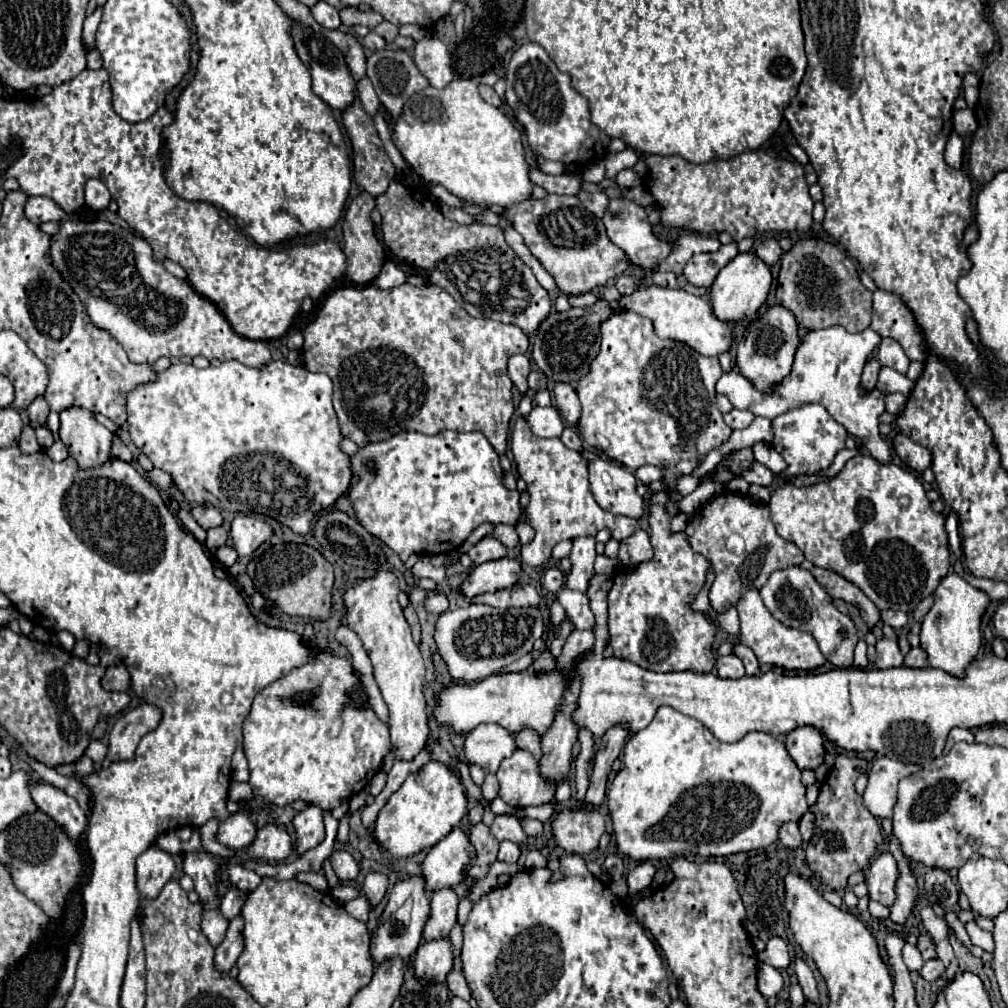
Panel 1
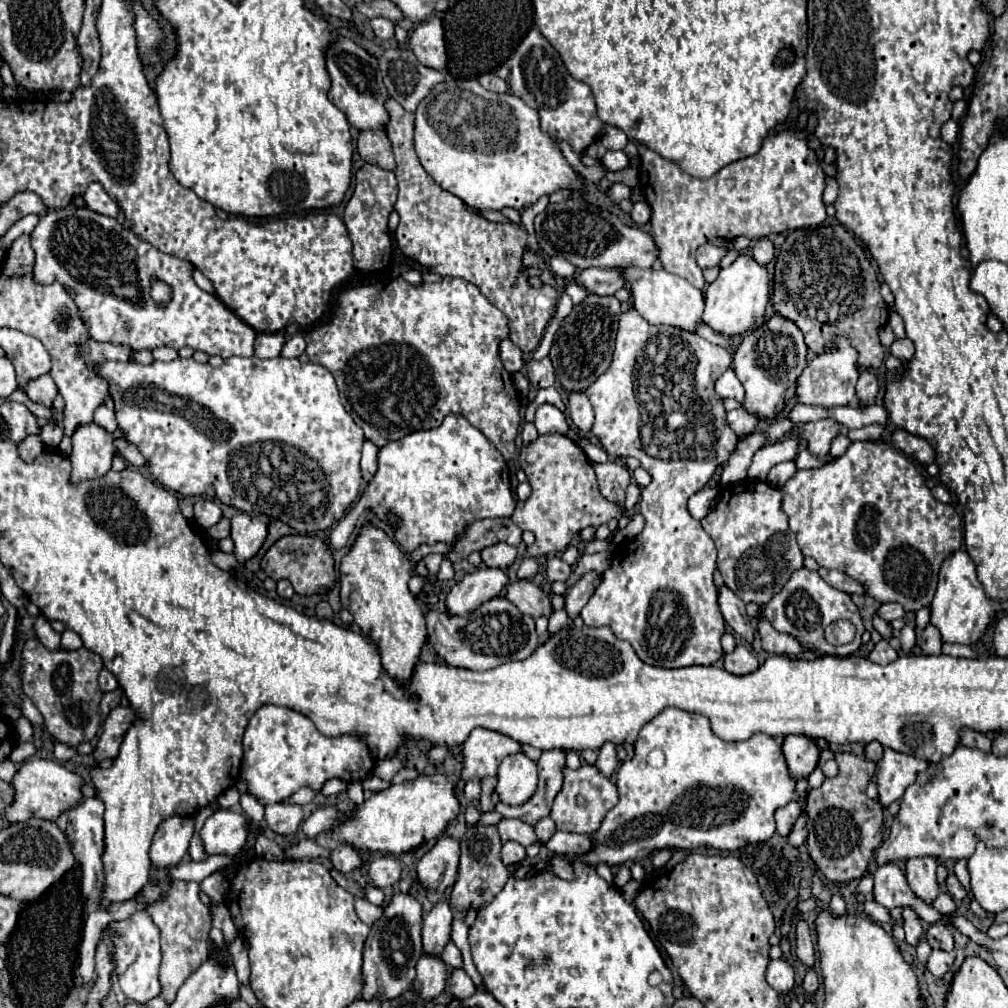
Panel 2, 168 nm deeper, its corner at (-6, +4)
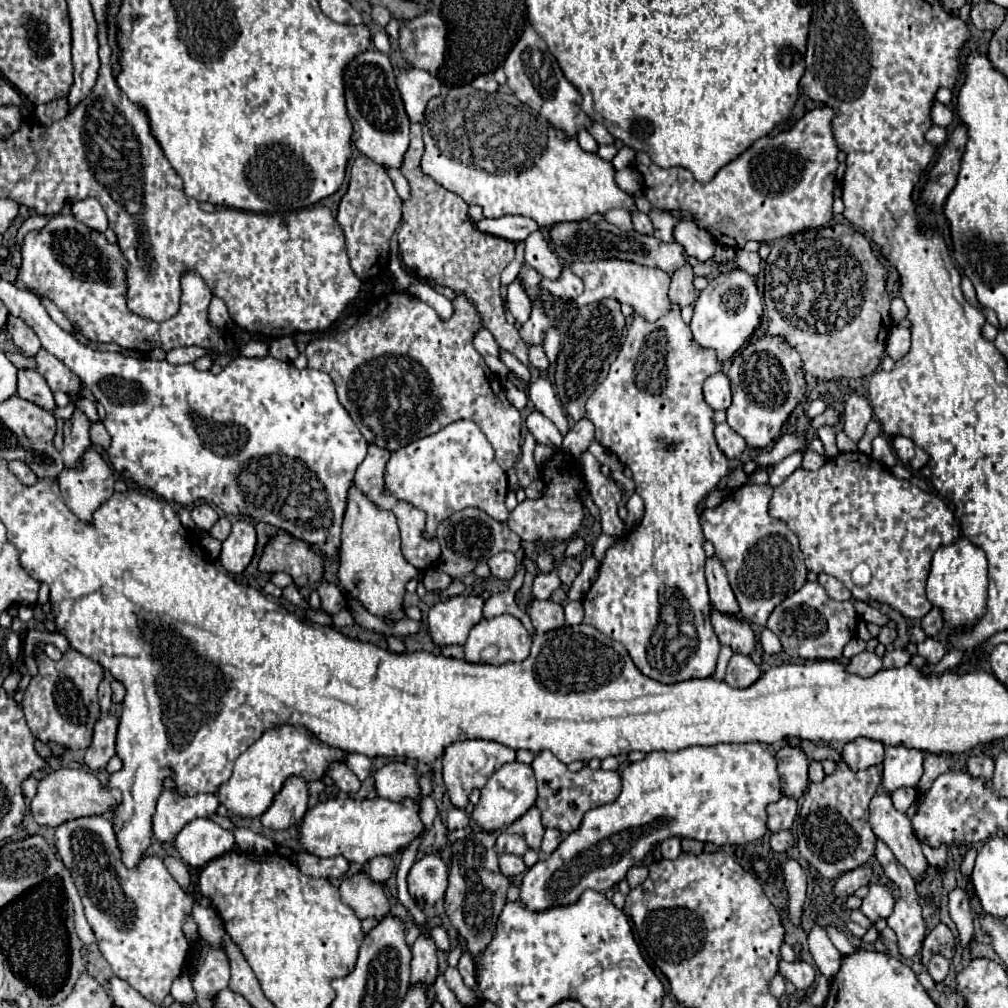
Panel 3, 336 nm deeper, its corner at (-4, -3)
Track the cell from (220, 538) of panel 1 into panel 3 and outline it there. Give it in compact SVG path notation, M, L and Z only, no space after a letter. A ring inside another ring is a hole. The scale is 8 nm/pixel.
M222 517L222 519L218 519L218 521L214 523L214 527L210 529L210 535L216 537L218 541L224 541L226 535L230 535L230 527L232 527L232 523L230 523L226 517Z

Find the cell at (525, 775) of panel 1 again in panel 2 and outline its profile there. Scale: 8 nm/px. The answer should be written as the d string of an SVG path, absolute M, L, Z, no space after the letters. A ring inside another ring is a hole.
M526 754L506 756L498 766L498 784L496 794L500 796L502 804L520 806L524 804L538 786L538 770L536 762L532 762Z

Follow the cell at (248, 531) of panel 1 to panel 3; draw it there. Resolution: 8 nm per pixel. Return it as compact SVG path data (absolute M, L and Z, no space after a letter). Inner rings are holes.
M236 521L228 539L222 543L220 561L228 573L242 573L254 557L256 529L246 521Z

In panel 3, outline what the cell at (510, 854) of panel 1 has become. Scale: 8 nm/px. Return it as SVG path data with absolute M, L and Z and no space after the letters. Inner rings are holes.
M504 853L504 855L498 857L498 861L500 861L500 871L506 877L518 877L518 875L526 873L526 869L528 869L524 865L524 861L522 861L520 855L508 855L508 853Z

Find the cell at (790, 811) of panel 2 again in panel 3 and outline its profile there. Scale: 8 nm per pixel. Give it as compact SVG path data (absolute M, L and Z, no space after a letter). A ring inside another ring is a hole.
M782 797L780 801L770 803L766 813L768 813L768 829L772 833L774 831L782 831L782 829L790 829L794 819L796 819L796 813L798 813L796 799Z

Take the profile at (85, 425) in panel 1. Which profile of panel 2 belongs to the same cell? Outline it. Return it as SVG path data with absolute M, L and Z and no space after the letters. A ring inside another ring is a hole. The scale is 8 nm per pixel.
M80 426L72 434L70 482L80 484L82 480L102 478L112 466L114 452L114 438L102 426Z

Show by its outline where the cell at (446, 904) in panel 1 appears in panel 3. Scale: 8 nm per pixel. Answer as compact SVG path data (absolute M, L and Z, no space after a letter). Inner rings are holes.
M420 935L412 945L412 979L410 983L432 985L438 975L438 957L436 943L430 935Z

